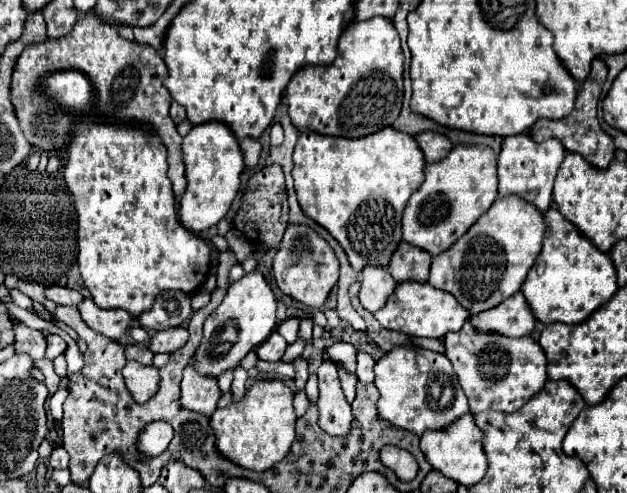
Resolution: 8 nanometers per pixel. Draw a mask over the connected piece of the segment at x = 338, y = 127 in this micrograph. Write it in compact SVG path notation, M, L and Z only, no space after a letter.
M378 16L364 22L352 22L338 40L338 56L332 64L328 66L308 64L300 68L288 82L286 98L290 120L296 126L300 126L300 130L314 130L318 134L346 136L346 138L368 136L386 126L392 126L402 106L402 66L404 56L392 20Z

